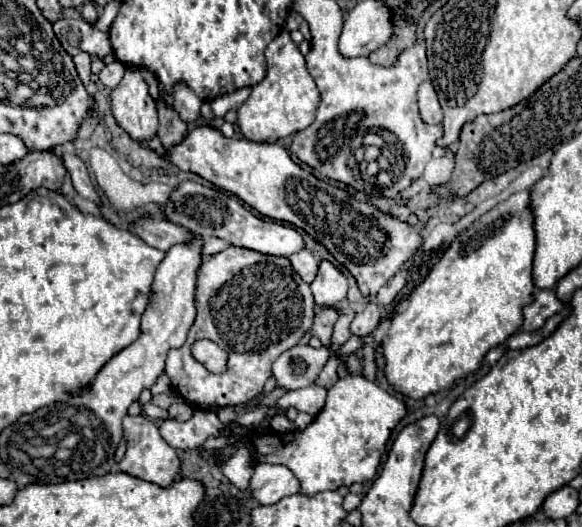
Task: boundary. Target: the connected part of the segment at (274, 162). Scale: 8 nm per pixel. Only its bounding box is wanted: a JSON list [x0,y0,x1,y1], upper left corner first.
[167,126,423,296]

